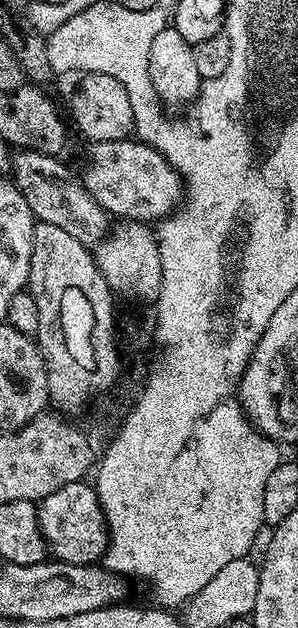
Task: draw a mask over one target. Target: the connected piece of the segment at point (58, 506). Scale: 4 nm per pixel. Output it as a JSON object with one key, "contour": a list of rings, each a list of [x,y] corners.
{"contour":[[[85,480],[68,483],[37,502],[38,518],[46,548],[57,560],[73,565],[93,565],[105,558],[110,543],[110,531],[106,528],[106,516],[98,506],[98,490]]]}

